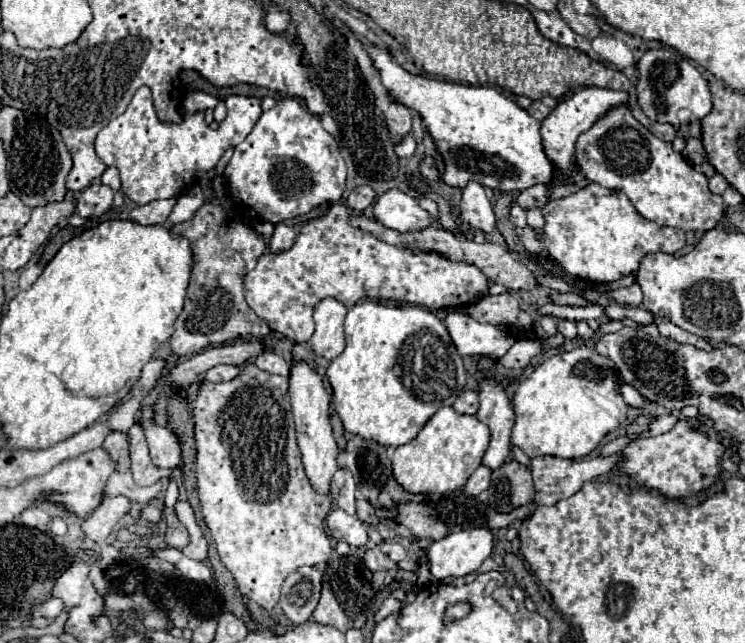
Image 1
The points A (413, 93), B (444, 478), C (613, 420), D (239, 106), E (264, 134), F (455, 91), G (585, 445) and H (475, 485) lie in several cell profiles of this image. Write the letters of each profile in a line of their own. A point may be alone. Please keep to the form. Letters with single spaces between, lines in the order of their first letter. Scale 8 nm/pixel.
A F
B
C G
D
E
H

